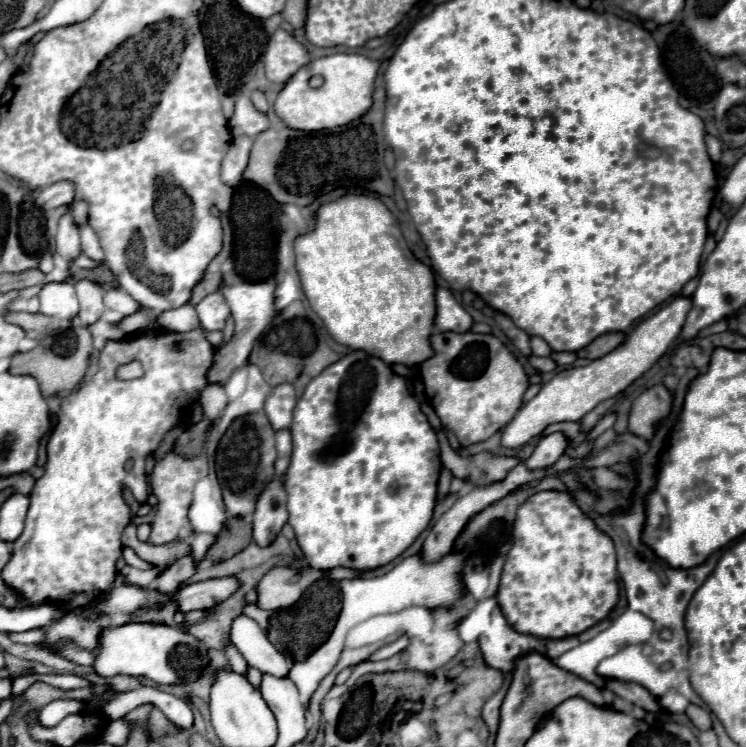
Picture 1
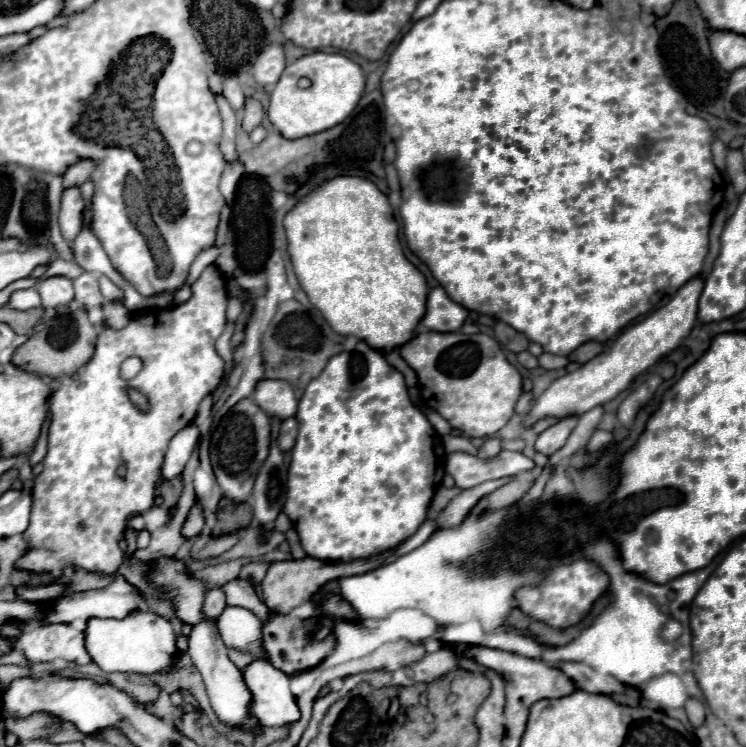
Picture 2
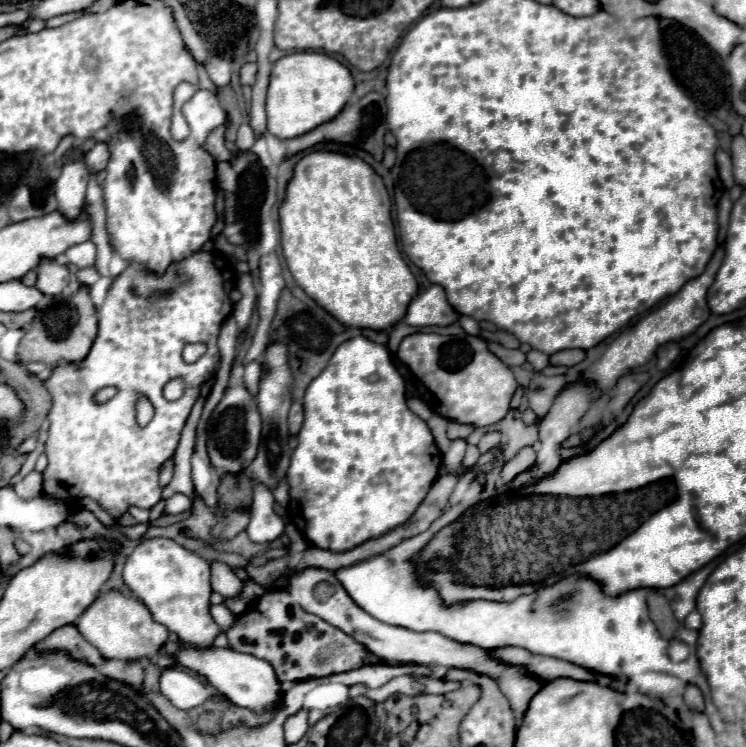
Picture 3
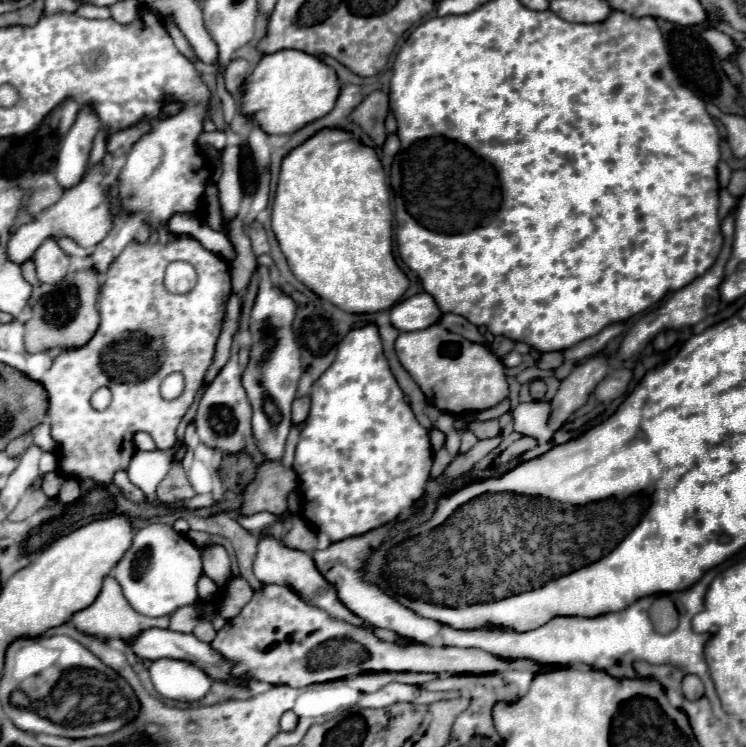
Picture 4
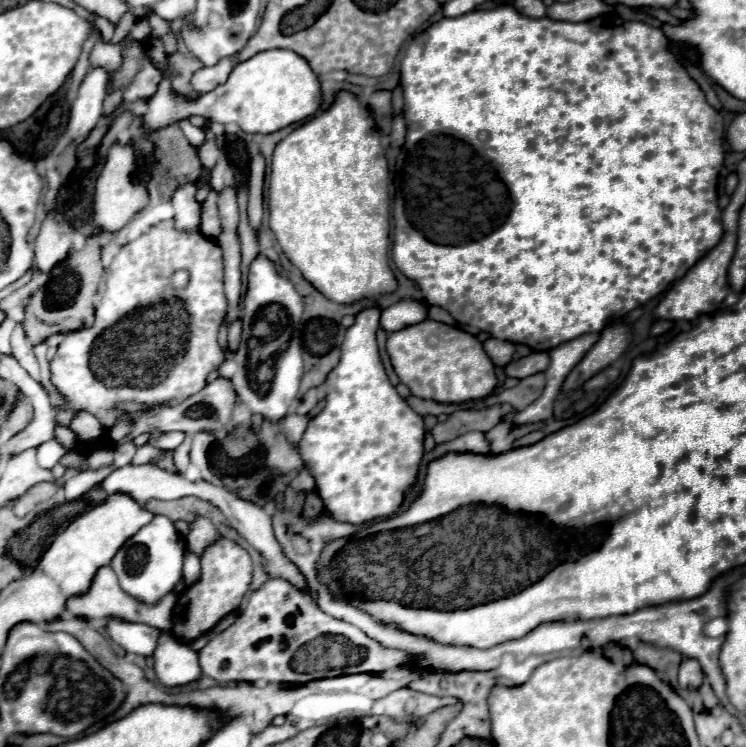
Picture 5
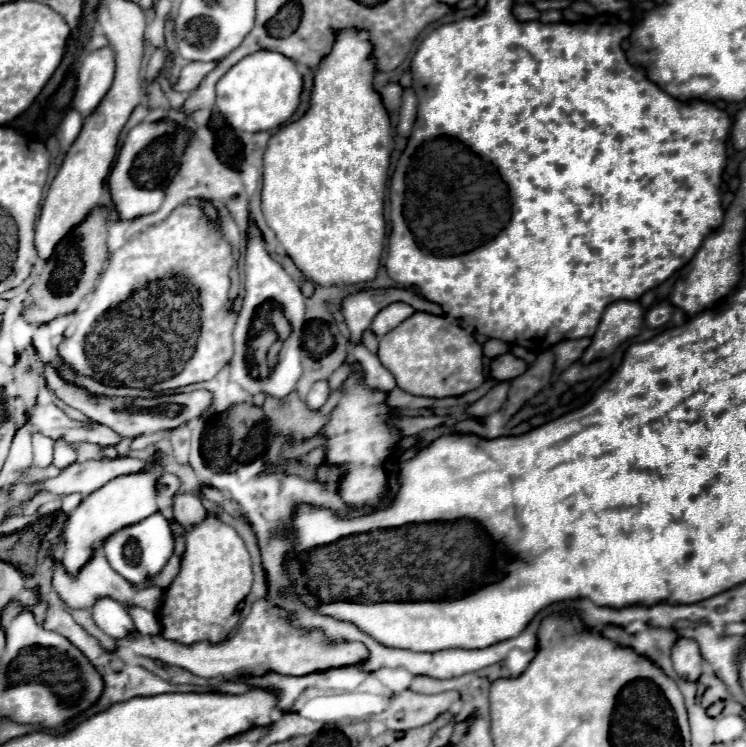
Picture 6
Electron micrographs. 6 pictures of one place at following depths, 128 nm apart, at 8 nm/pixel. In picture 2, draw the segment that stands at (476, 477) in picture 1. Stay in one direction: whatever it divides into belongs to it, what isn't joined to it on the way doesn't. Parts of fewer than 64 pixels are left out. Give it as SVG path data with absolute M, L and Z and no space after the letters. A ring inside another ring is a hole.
M486 438L486 442L482 444L482 448L478 450L478 456L480 460L490 460L490 458L496 458L500 454L500 440L498 438Z

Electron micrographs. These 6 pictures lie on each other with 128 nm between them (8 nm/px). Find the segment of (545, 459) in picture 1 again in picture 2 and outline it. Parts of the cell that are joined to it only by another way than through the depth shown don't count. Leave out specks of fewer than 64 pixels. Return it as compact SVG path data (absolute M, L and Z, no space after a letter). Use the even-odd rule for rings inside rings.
M568 416L564 420L560 420L556 426L544 430L536 440L536 452L544 454L544 456L552 456L556 450L560 450L566 444L570 432L574 430L576 420L578 420L576 416Z

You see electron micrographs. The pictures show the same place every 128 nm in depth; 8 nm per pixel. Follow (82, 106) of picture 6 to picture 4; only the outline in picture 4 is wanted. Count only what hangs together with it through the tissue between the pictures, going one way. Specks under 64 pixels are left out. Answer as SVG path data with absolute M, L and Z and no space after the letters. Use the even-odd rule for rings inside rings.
M88 106L80 108L74 126L62 140L58 160L56 160L56 180L64 190L74 188L84 178L88 156L98 128L100 122L94 110Z

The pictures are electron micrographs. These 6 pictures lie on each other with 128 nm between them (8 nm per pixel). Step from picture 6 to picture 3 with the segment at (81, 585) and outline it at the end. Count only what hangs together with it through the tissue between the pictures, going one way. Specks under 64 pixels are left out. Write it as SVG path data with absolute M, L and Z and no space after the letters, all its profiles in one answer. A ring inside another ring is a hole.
M108 590L94 604L90 604L78 620L78 630L92 646L98 648L106 660L128 660L138 662L160 654L168 642L168 628L152 620L152 614L144 604L132 596L124 596L116 590Z

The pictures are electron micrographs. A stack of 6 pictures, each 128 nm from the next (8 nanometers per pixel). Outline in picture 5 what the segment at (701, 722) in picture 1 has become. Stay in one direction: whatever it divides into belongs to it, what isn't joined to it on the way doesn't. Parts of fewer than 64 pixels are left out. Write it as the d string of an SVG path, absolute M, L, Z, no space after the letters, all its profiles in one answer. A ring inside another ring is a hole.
M684 660L680 664L680 686L682 688L700 688L704 682L704 674L700 670L700 664L696 660Z

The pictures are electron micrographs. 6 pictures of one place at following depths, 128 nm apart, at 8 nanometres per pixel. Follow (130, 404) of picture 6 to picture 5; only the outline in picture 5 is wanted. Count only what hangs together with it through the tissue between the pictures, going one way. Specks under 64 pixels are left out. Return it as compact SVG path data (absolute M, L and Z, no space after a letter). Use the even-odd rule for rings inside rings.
M220 376L216 382L204 386L198 394L190 396L188 400L184 400L182 404L178 406L164 406L164 408L158 408L154 412L140 412L140 414L128 414L128 416L122 416L118 420L118 424L110 430L110 440L114 444L124 444L124 442L130 442L134 436L138 434L144 434L144 432L150 432L154 428L162 430L162 432L174 432L174 430L180 430L184 434L194 434L194 432L210 432L210 434L216 434L216 436L222 436L228 432L228 428L232 428L232 414L234 414L234 408L236 408L236 392L232 388L232 382L230 378L224 378Z

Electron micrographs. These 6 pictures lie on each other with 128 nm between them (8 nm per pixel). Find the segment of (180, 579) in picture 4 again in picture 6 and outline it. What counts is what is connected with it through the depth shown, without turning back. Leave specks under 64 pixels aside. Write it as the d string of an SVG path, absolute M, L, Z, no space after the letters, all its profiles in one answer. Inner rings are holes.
M156 512L156 514L148 516L146 520L142 520L138 524L132 524L132 526L126 526L120 532L112 534L104 542L102 550L104 550L110 566L122 578L126 578L130 584L148 582L162 572L162 568L166 566L166 562L174 554L174 538L172 538L170 522L160 512Z

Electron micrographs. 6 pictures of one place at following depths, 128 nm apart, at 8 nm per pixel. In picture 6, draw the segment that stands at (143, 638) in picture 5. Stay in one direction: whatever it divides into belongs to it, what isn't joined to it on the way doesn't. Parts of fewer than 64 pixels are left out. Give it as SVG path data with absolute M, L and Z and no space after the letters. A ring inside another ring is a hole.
M102 598L92 606L92 618L100 630L104 630L110 638L120 640L128 636L138 636L132 618L128 616L126 608L116 600Z

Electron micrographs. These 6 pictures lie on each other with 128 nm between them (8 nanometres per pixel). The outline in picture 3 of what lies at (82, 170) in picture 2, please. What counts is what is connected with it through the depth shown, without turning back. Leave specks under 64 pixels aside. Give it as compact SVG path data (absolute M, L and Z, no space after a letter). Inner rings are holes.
M98 142L92 150L88 150L84 154L84 164L86 164L88 172L100 172L100 170L104 170L106 162L108 162L108 156L110 156L108 146L102 144L102 142Z

